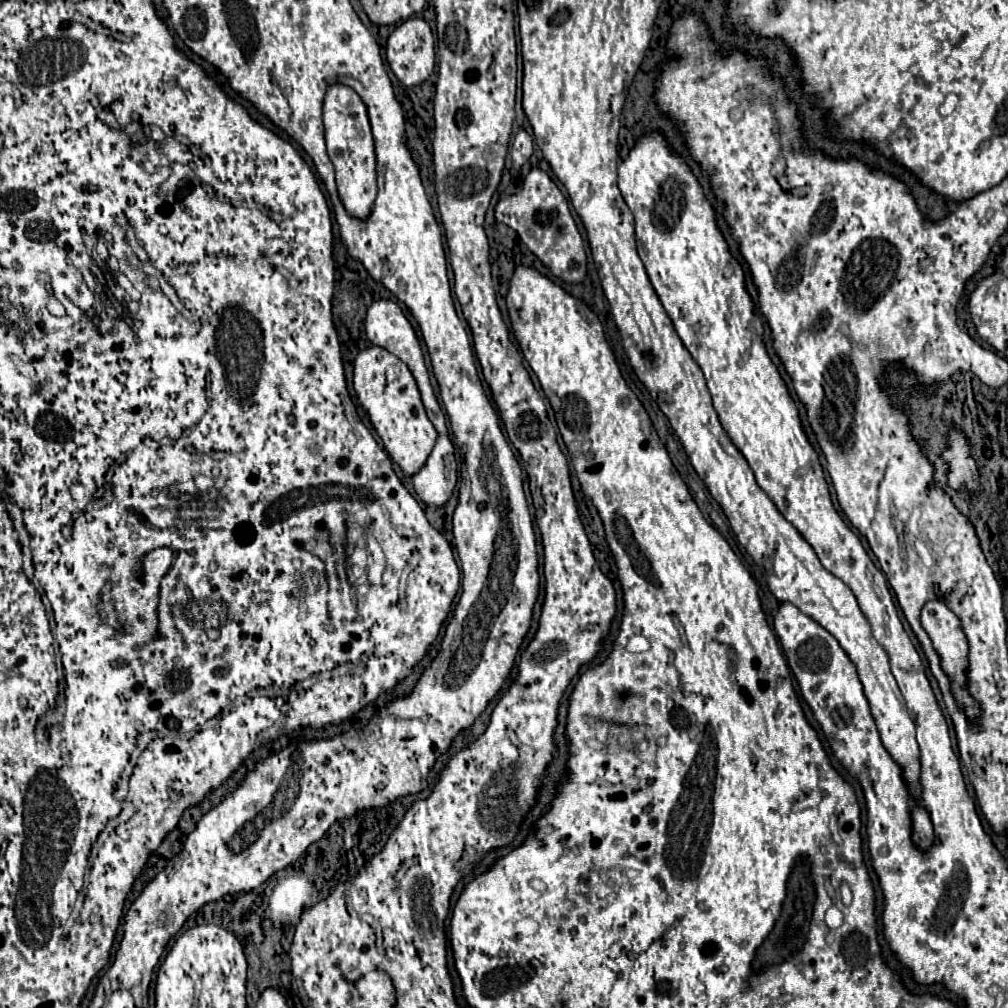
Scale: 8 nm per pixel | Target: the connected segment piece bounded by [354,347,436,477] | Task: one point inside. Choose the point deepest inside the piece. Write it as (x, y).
(386, 389)

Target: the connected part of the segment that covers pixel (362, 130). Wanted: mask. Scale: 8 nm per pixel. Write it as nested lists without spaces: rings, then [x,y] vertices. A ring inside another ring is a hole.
[[[330,85],[324,97],[324,127],[328,157],[336,169],[338,195],[346,211],[354,217],[366,217],[376,199],[376,155],[370,133],[368,113],[360,97],[346,85]]]

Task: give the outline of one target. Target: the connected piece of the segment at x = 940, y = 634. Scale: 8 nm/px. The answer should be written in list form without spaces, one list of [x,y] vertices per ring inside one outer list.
[[[928,601],[922,609],[922,615],[920,615],[920,623],[922,627],[926,629],[926,633],[930,635],[932,643],[934,643],[934,649],[938,651],[938,655],[942,657],[942,667],[944,671],[950,675],[950,681],[952,681],[952,689],[954,689],[954,695],[956,699],[964,705],[964,711],[966,715],[974,717],[978,715],[978,705],[972,701],[972,697],[964,691],[964,683],[966,683],[966,653],[968,653],[968,643],[966,643],[966,637],[962,633],[962,627],[960,627],[960,621],[958,617],[942,603],[942,601]]]

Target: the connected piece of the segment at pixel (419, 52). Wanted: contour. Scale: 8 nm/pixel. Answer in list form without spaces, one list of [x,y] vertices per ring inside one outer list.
[[[410,17],[404,21],[404,27],[396,27],[390,37],[388,37],[388,45],[386,45],[386,59],[390,69],[394,71],[394,75],[408,87],[412,85],[420,85],[424,83],[432,71],[434,71],[434,37],[432,37],[432,29],[430,25],[422,19],[422,17]]]

